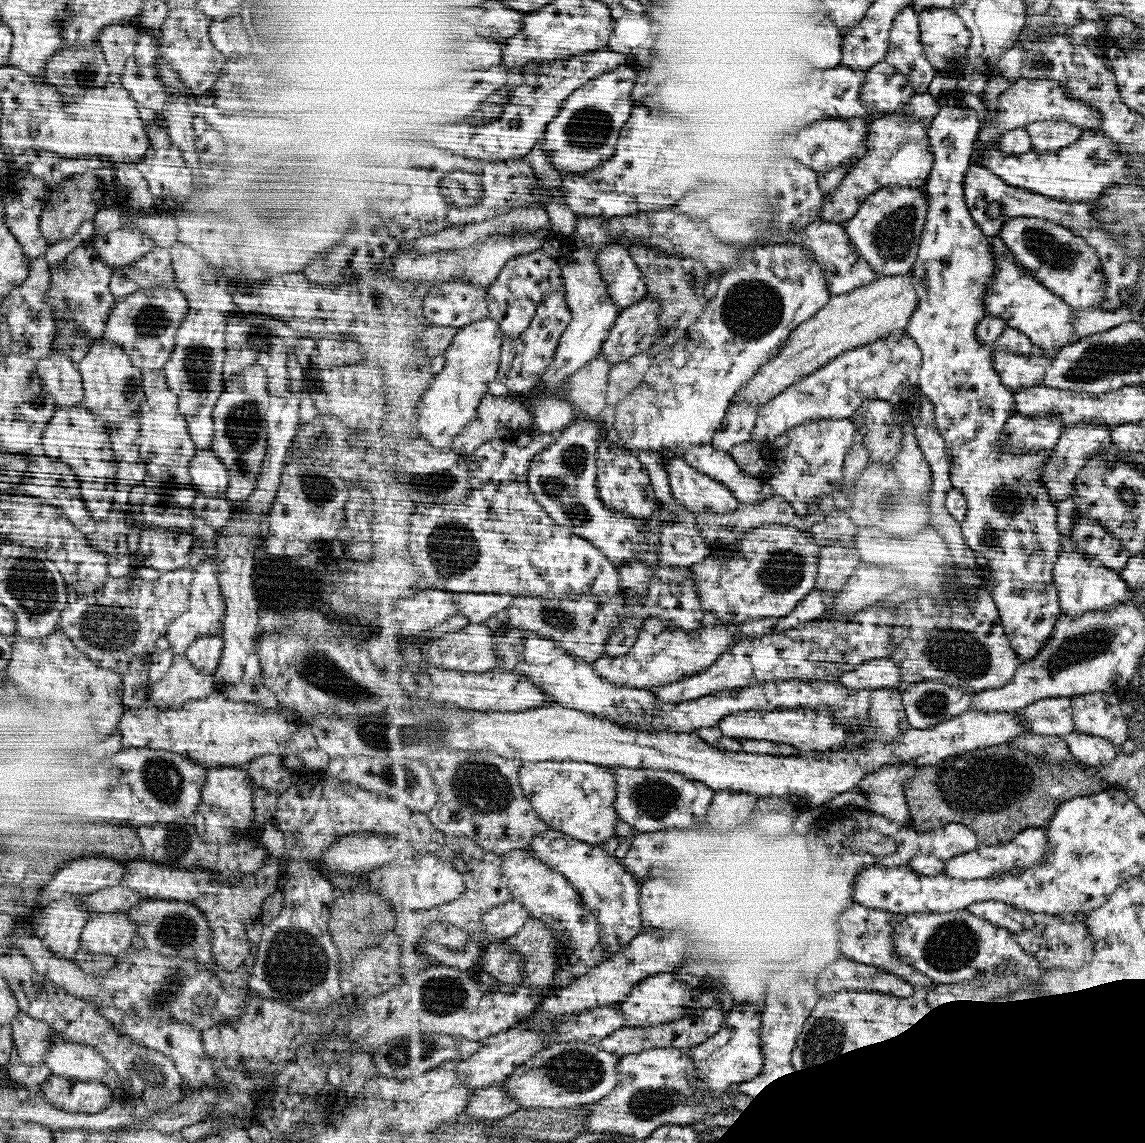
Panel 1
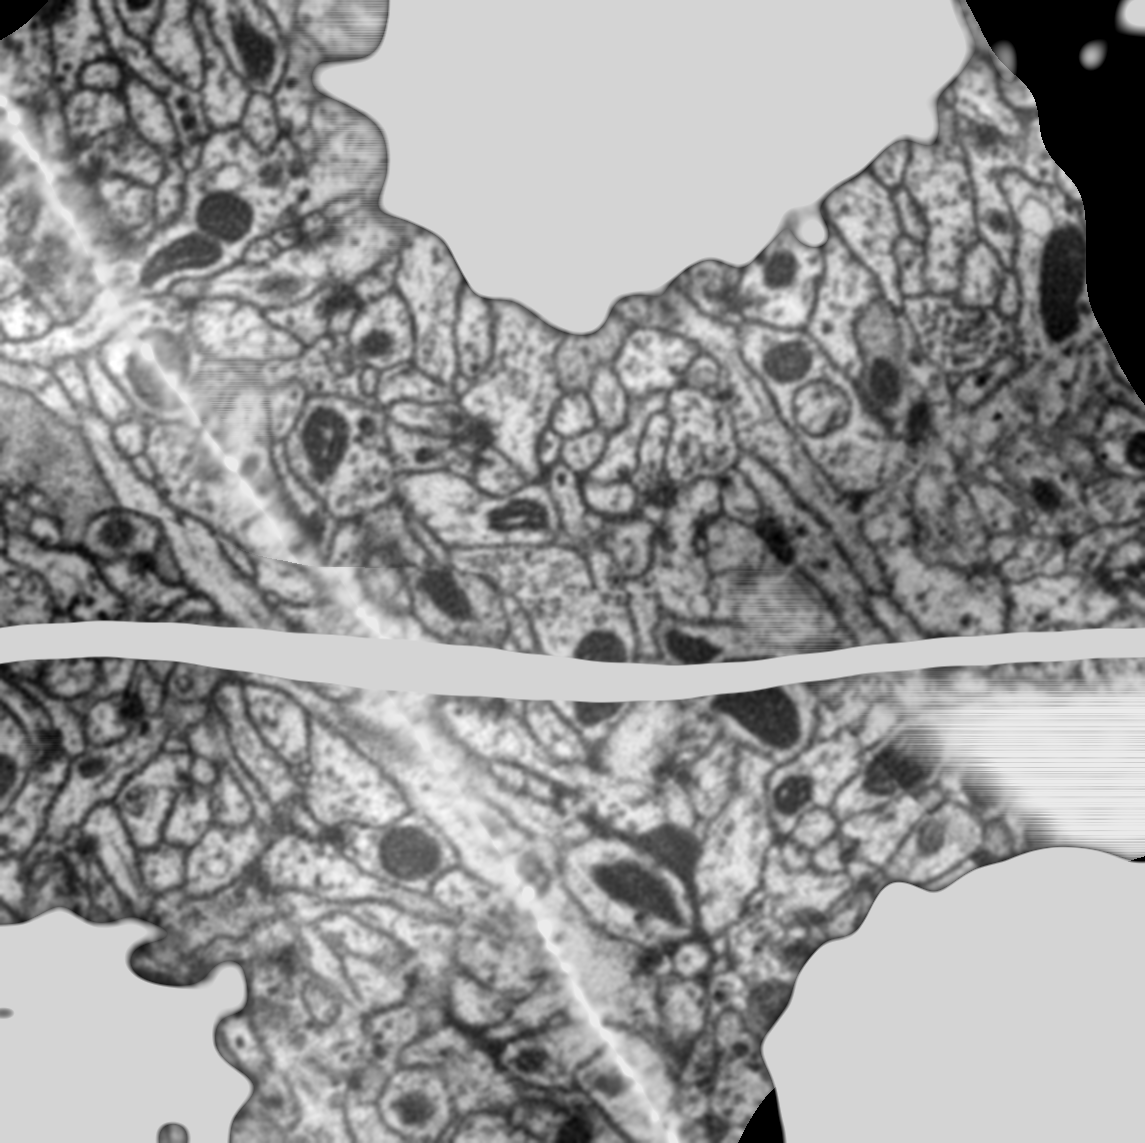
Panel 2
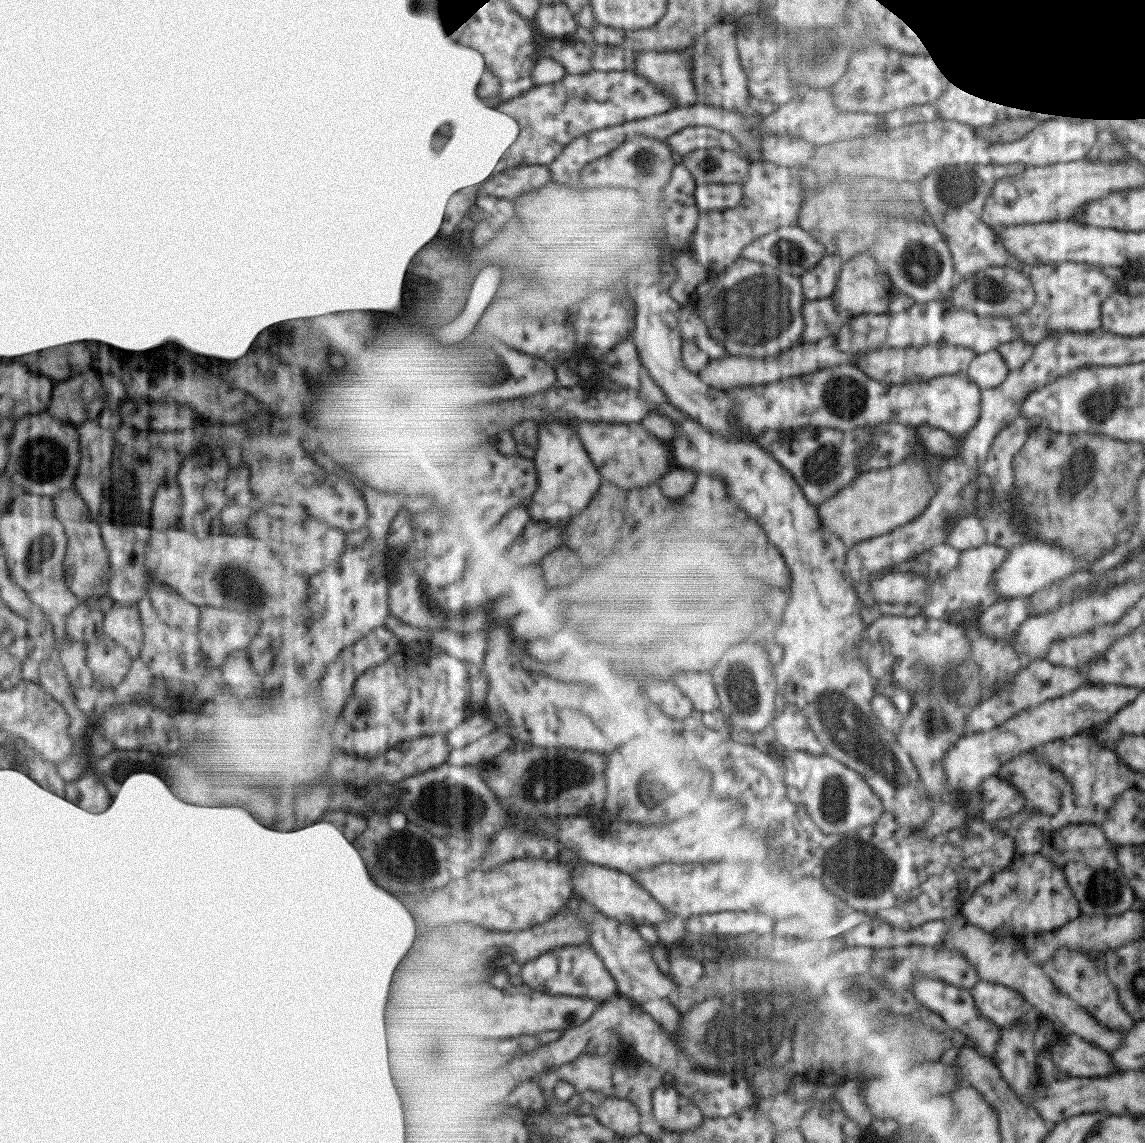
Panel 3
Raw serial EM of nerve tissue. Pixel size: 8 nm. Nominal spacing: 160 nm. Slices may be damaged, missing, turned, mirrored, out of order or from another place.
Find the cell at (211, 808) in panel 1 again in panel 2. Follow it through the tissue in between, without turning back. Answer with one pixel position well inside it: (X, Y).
(548, 1059)

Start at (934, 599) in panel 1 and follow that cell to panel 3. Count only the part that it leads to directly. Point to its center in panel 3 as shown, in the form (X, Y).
(875, 868)

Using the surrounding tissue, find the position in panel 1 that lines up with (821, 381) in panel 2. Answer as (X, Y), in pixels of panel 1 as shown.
(486, 172)

